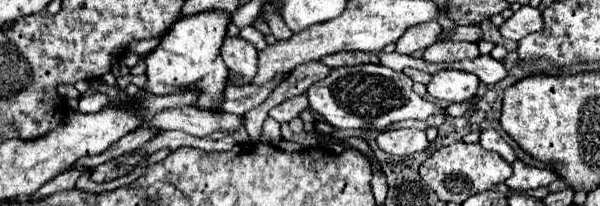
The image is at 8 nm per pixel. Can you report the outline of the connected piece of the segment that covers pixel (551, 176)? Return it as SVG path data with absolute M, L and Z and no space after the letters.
M515 161L513 165L513 175L505 181L509 189L537 189L537 187L547 187L557 179L557 175L551 169L537 169L531 165L525 165L523 161Z

